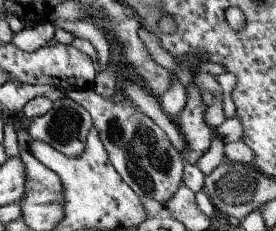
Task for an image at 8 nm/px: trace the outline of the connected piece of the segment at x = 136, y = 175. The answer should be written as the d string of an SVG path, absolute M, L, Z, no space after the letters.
M92 87L68 88L66 97L87 111L109 163L136 197L153 199L162 206L173 197L177 187L182 184L183 161L168 135L149 117L133 109L131 105L125 105L125 102L110 103L107 98L97 95Z

